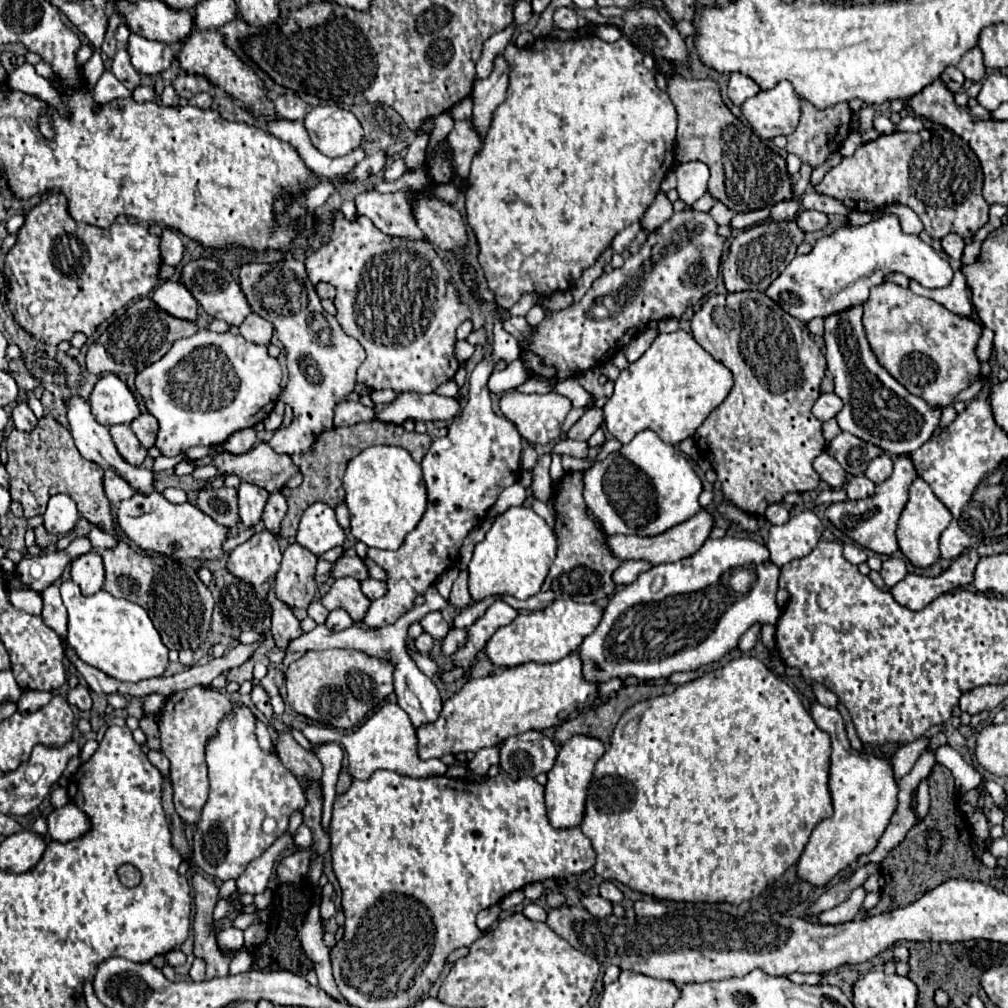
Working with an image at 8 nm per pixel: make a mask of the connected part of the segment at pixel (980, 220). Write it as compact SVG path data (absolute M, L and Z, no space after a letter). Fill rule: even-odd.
M942 126L922 132L882 134L876 140L864 142L850 158L842 158L814 190L840 200L846 208L858 212L906 204L918 214L924 232L932 238L942 238L948 232L972 238L988 222L980 162L960 136Z

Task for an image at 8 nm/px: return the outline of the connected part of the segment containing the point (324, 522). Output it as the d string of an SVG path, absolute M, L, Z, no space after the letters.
M316 502L306 508L296 534L296 542L300 546L318 556L336 546L342 546L344 540L346 534L336 522L336 514L328 504Z

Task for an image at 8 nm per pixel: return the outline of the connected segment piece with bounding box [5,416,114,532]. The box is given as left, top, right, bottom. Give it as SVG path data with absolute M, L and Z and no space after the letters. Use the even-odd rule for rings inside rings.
M44 416L34 432L12 430L6 442L6 450L8 450L8 464L5 468L10 476L10 496L22 504L24 518L43 515L48 498L55 493L64 493L74 498L80 514L88 522L100 526L106 532L112 532L114 518L110 502L106 500L102 488L104 470L98 464L88 462L80 456L68 428L64 428L58 422L54 424L52 416Z

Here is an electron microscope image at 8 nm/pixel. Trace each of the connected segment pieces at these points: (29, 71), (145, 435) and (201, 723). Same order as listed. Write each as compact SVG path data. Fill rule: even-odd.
M28 62L20 64L20 66L10 74L10 86L12 86L14 90L20 90L20 92L26 92L26 94L38 96L40 100L46 100L46 102L52 104L62 116L68 116L68 110L64 108L62 100L58 100L58 94L54 92L52 84L50 84L48 80L44 80L42 76L38 76L32 64L28 64Z
M140 414L138 418L134 418L134 420L130 422L130 428L132 428L132 432L136 434L136 438L140 440L140 444L142 444L144 448L154 446L154 436L156 436L156 432L158 432L158 422L154 420L154 416L150 416L150 414Z
M194 686L166 698L160 722L160 750L172 764L170 780L174 788L174 806L184 824L200 822L200 814L206 804L206 744L214 738L222 718L230 712L232 702L228 696L210 686Z

